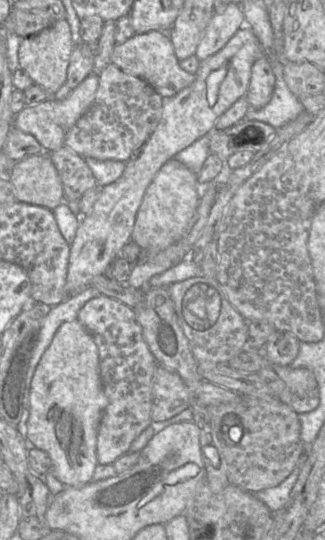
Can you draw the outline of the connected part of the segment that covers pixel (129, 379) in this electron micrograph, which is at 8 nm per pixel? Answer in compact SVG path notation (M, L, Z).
M100 294L84 304L78 313L77 320L91 334L98 348L100 378L108 399L97 433L97 460L99 464L113 464L129 451L132 442L152 422L153 376L157 361L145 341L142 328L136 320L135 310L126 304Z

